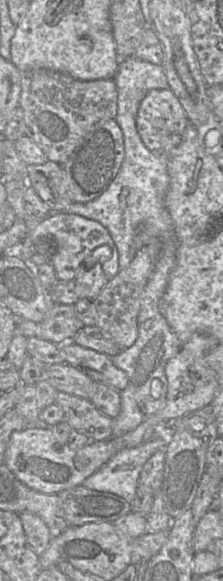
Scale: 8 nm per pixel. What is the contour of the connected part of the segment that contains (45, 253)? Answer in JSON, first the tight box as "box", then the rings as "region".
{"box":[30,213,119,280],"region":[[[69,213],[47,215],[30,231],[30,240],[34,253],[54,268],[58,280],[74,280],[79,267],[92,254],[94,249],[102,245],[107,245],[112,250],[112,256],[102,265],[103,271],[109,280],[117,274],[119,268],[117,247],[109,231],[95,220]]]}

